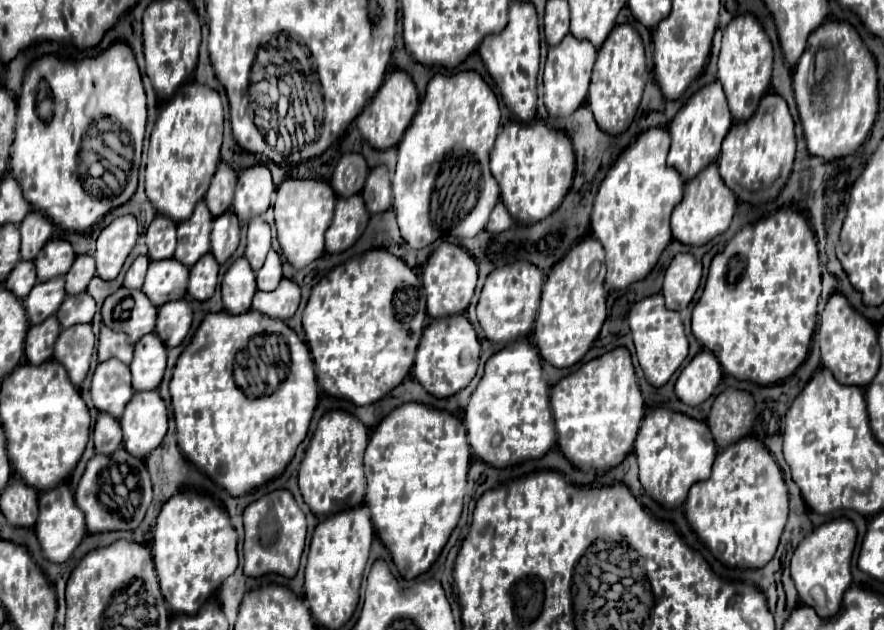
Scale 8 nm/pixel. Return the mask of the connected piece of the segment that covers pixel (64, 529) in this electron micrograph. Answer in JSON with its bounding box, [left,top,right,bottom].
[35,483,87,563]

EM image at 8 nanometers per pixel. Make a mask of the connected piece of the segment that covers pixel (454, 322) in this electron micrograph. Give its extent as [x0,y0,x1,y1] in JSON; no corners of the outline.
[413,313,479,397]

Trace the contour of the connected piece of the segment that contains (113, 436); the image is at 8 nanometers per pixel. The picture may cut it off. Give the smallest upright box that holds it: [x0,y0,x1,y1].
[93,413,121,453]

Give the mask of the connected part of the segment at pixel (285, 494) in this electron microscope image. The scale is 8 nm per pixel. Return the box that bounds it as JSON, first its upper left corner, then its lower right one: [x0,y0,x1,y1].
[243,489,305,577]

